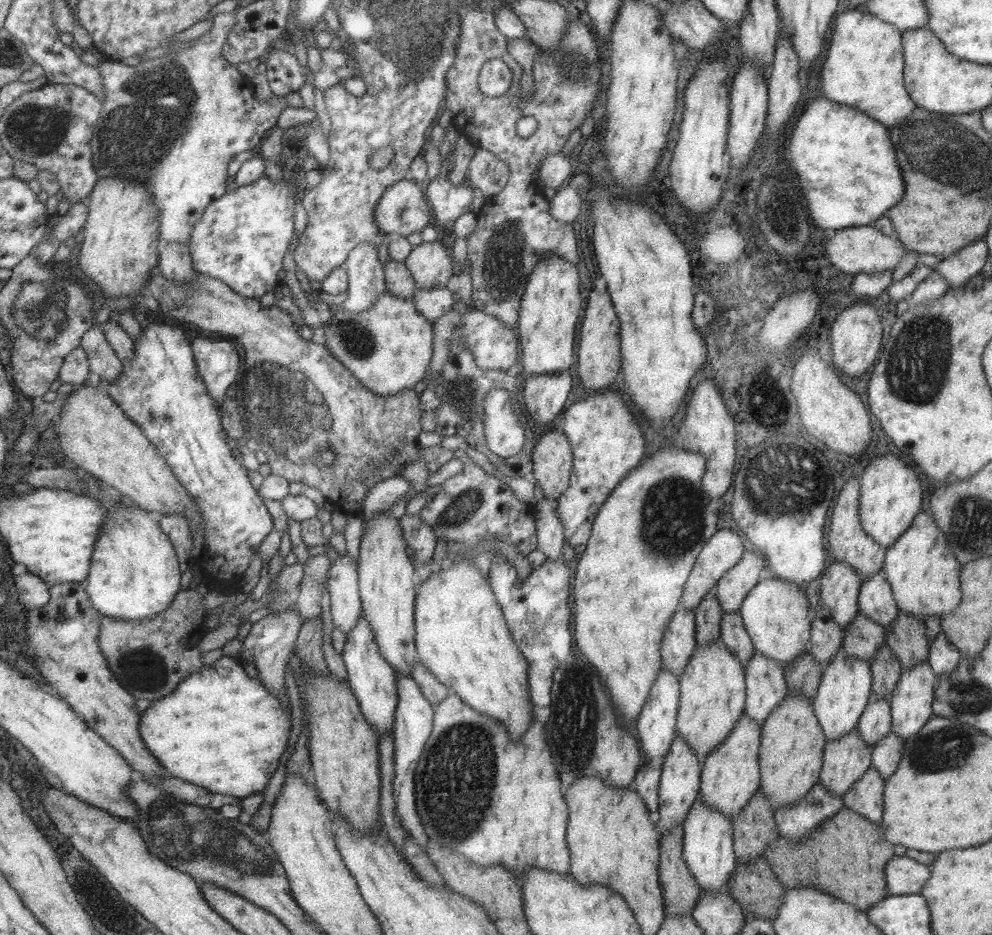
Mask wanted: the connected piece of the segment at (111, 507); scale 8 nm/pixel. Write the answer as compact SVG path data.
M95 488L94 491L83 490L79 494L95 499L108 512L100 526L95 544L92 546L89 572L82 581L93 608L101 615L122 621L152 617L165 610L165 607L172 601L173 595L179 591L181 573L173 545L168 536L160 529L157 517L139 507L123 504L119 496L109 496L103 488Z

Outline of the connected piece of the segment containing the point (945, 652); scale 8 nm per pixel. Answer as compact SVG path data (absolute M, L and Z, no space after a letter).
M941 630L935 638L932 638L932 641L928 642L926 661L937 675L950 673L950 670L960 663L960 655L960 652Z

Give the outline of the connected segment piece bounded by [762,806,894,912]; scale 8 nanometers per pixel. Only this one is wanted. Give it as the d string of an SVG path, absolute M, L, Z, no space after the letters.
M842 806L833 816L823 819L798 841L790 841L779 835L773 842L764 846L762 855L785 888L813 887L841 902L855 906L861 912L867 912L875 902L881 902L889 895L883 869L885 863L894 856L893 846L889 842L883 842L879 834L877 824Z

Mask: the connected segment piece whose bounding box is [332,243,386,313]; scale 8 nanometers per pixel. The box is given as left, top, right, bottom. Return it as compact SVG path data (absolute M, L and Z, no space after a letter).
M369 243L355 245L343 262L348 276L347 298L333 309L358 313L368 309L386 291L384 272L377 259L377 249Z

